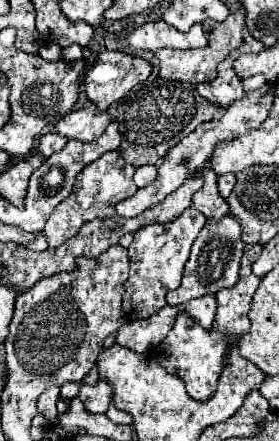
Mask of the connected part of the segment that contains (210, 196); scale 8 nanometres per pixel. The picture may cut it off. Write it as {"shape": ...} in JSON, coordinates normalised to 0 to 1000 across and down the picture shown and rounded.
{"shape":[[[728,385],[720,399],[728,399],[735,417],[713,435],[692,440],[692,467],[720,485],[735,485],[735,494],[792,499],[799,490],[814,490],[821,463],[778,431],[778,395],[763,385]]]}

